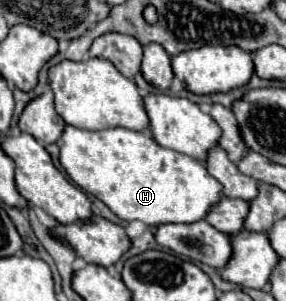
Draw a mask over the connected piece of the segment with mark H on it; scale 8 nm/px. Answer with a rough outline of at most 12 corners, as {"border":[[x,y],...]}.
{"border":[[67,124],[59,164],[127,222],[197,222],[199,160],[127,128]]}

